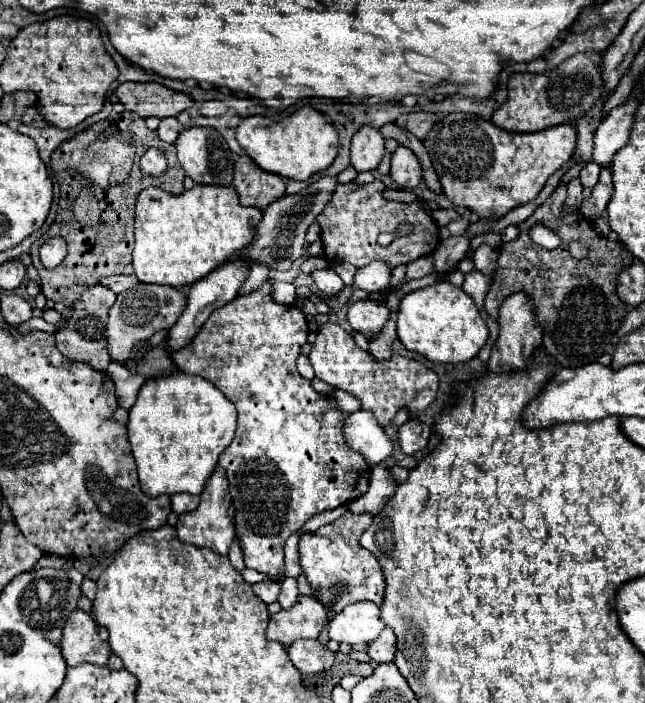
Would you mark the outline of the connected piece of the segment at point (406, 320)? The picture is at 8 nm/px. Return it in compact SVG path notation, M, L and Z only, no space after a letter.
M448 281L434 283L424 289L408 293L400 301L398 315L398 339L410 351L418 351L434 363L462 363L478 355L488 339L488 327L480 317L470 295Z

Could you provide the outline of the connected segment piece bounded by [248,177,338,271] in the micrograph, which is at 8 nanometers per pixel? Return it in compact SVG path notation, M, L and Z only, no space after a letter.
M322 177L316 183L310 183L306 191L300 191L296 195L284 195L278 201L270 203L258 225L254 241L248 245L248 257L252 261L266 261L270 269L282 269L282 271L290 269L292 261L302 257L304 253L306 229L314 223L316 215L326 207L336 185L338 185L336 177Z

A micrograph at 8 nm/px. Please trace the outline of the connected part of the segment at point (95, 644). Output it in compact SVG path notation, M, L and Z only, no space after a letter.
M82 609L70 613L62 635L62 655L66 663L70 667L82 663L106 665L110 653L108 643L98 637L98 625L92 615Z

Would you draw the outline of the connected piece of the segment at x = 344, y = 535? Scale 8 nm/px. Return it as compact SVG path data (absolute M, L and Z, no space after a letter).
M346 511L340 519L330 525L320 527L314 533L300 535L298 553L300 553L300 567L306 575L312 595L330 611L340 613L346 605L358 601L372 601L376 605L382 603L384 597L384 575L376 561L376 557L360 547L360 535L372 525L370 513L352 513Z

